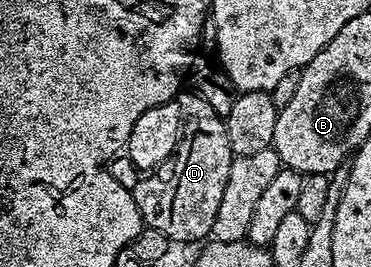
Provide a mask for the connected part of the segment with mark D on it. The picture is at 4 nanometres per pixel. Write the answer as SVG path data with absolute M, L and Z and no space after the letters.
M178 93L173 99L178 103L178 127L176 127L176 139L186 139L182 145L182 151L174 161L166 165L158 173L158 177L150 180L150 187L160 191L160 196L152 195L147 199L142 193L136 195L136 204L140 210L140 218L147 226L158 229L158 233L166 233L170 241L190 241L200 243L207 240L212 233L214 217L218 217L218 204L222 201L222 193L226 193L226 181L230 177L230 165L233 161L228 130L224 127L224 119L202 97L191 93Z

